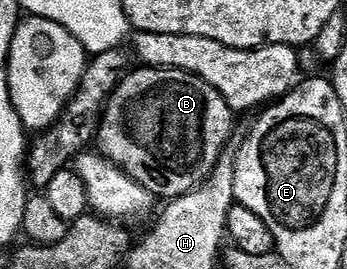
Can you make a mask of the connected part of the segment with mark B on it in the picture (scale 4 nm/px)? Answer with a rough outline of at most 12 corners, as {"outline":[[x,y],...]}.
{"outline":[[140,66],[98,150],[163,201],[228,150],[236,112],[188,71]]}

